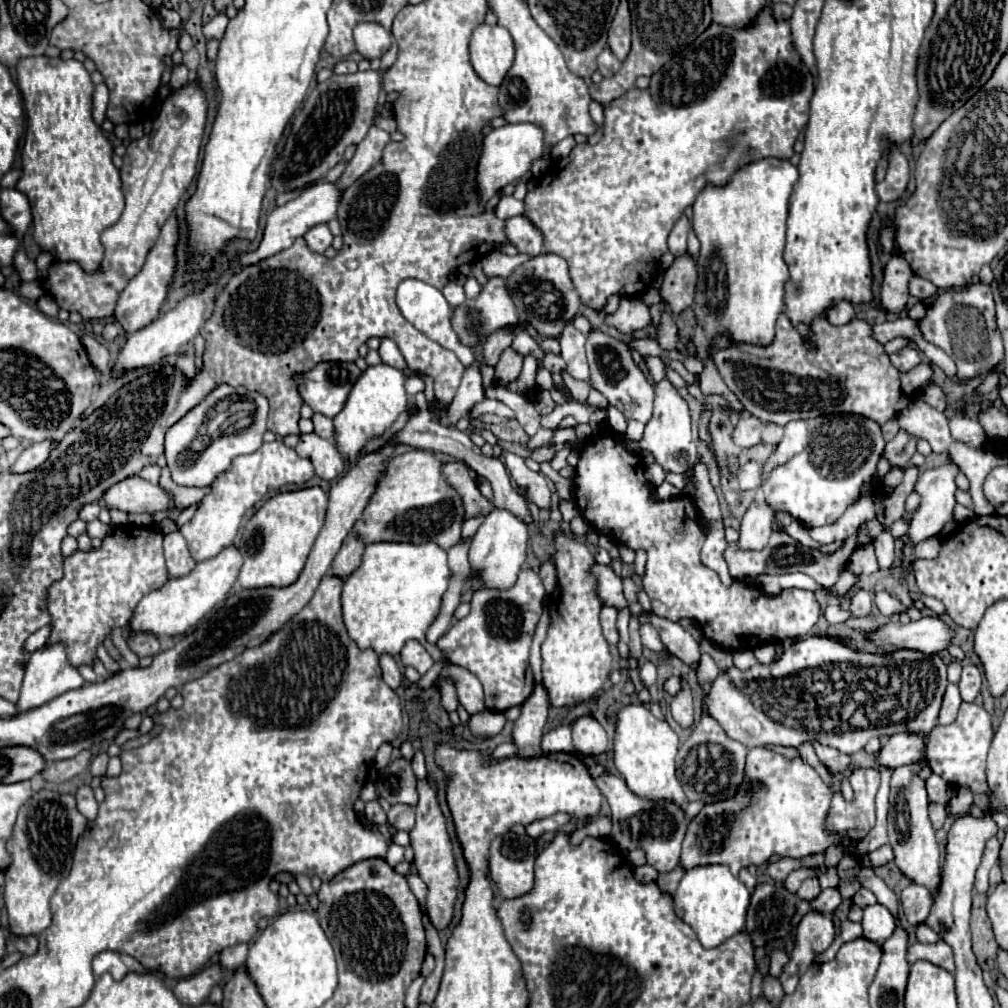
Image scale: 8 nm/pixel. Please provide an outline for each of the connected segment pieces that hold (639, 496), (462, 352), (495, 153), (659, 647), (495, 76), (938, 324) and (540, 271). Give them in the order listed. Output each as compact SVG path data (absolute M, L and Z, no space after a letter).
M594 435L586 439L584 447L580 449L580 461L576 465L574 487L576 487L576 505L580 515L600 535L608 535L612 541L622 543L632 551L638 551L638 549L646 551L648 561L646 561L646 575L644 575L644 591L652 599L652 611L656 615L666 617L670 621L688 617L700 627L706 639L718 643L728 651L738 651L738 645L740 649L754 649L754 645L778 643L778 641L784 641L786 637L794 639L794 637L806 635L818 621L822 609L812 591L784 589L780 595L764 595L754 585L742 583L742 581L734 581L730 587L724 587L718 573L708 569L700 561L700 549L706 539L706 533L696 513L696 505L692 497L680 495L666 501L660 501L660 499L652 501L654 487L644 477L644 463L634 451L626 449L624 443L616 441L612 435Z
M406 279L406 281L402 281L400 287L398 287L396 303L398 303L398 307L400 307L400 311L402 311L402 315L406 317L408 323L412 323L418 331L422 331L422 333L424 333L426 337L430 337L432 341L436 341L436 343L440 343L442 347L454 351L456 357L458 357L466 367L472 365L474 353L472 353L470 347L466 347L466 345L462 345L462 343L458 341L458 335L454 333L454 329L452 329L452 325L450 325L450 311L452 311L452 309L450 309L450 305L448 305L448 301L446 301L446 297L442 295L440 289L436 289L436 287L432 287L432 285L424 283L424 281L418 281L418 279Z
M532 123L504 125L492 129L482 141L482 153L476 169L476 183L480 185L480 201L486 203L490 197L494 197L500 191L500 187L520 179L530 169L532 159L544 157L546 153L550 151L544 147L544 133L540 127Z
M642 625L640 627L640 635L642 635L642 645L644 647L648 647L648 649L652 649L656 653L664 651L664 643L660 641L660 635L652 625Z
M482 23L472 33L470 61L482 81L488 85L500 85L514 61L512 35L500 25L490 27Z
M976 283L966 289L950 289L940 293L934 303L930 303L926 317L920 321L920 329L926 341L934 343L954 359L958 379L986 377L1000 365L1004 357L1002 337L994 317L994 299L990 285Z
M540 253L518 265L506 279L508 293L516 305L518 317L530 323L538 333L546 337L560 337L564 325L570 323L580 307L580 297L568 275L568 263L554 253Z

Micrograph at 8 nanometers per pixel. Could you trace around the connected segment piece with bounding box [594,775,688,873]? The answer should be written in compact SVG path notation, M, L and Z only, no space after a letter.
M602 775L594 779L602 795L608 799L612 809L612 831L610 841L620 849L642 849L646 851L648 865L658 873L668 873L678 865L682 839L688 827L688 819L682 807L672 801L650 801L634 795L620 775Z

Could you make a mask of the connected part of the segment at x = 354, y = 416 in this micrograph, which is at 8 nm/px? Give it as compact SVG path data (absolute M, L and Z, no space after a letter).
M386 363L366 367L366 371L362 371L356 385L352 387L352 393L348 395L344 409L334 417L338 451L346 459L356 459L360 455L364 443L384 435L392 427L392 423L398 419L398 415L402 411L406 411L406 405L408 405L408 395L404 389L402 371L398 371L396 367L390 367Z

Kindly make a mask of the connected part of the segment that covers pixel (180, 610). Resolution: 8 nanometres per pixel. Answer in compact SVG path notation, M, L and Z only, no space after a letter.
M230 545L222 549L216 557L210 557L208 561L200 561L192 573L186 573L184 577L174 577L164 583L164 587L148 593L136 607L132 629L134 631L150 631L156 637L162 635L182 635L190 631L200 619L204 619L218 603L222 603L232 589L238 571L242 565L240 549Z

